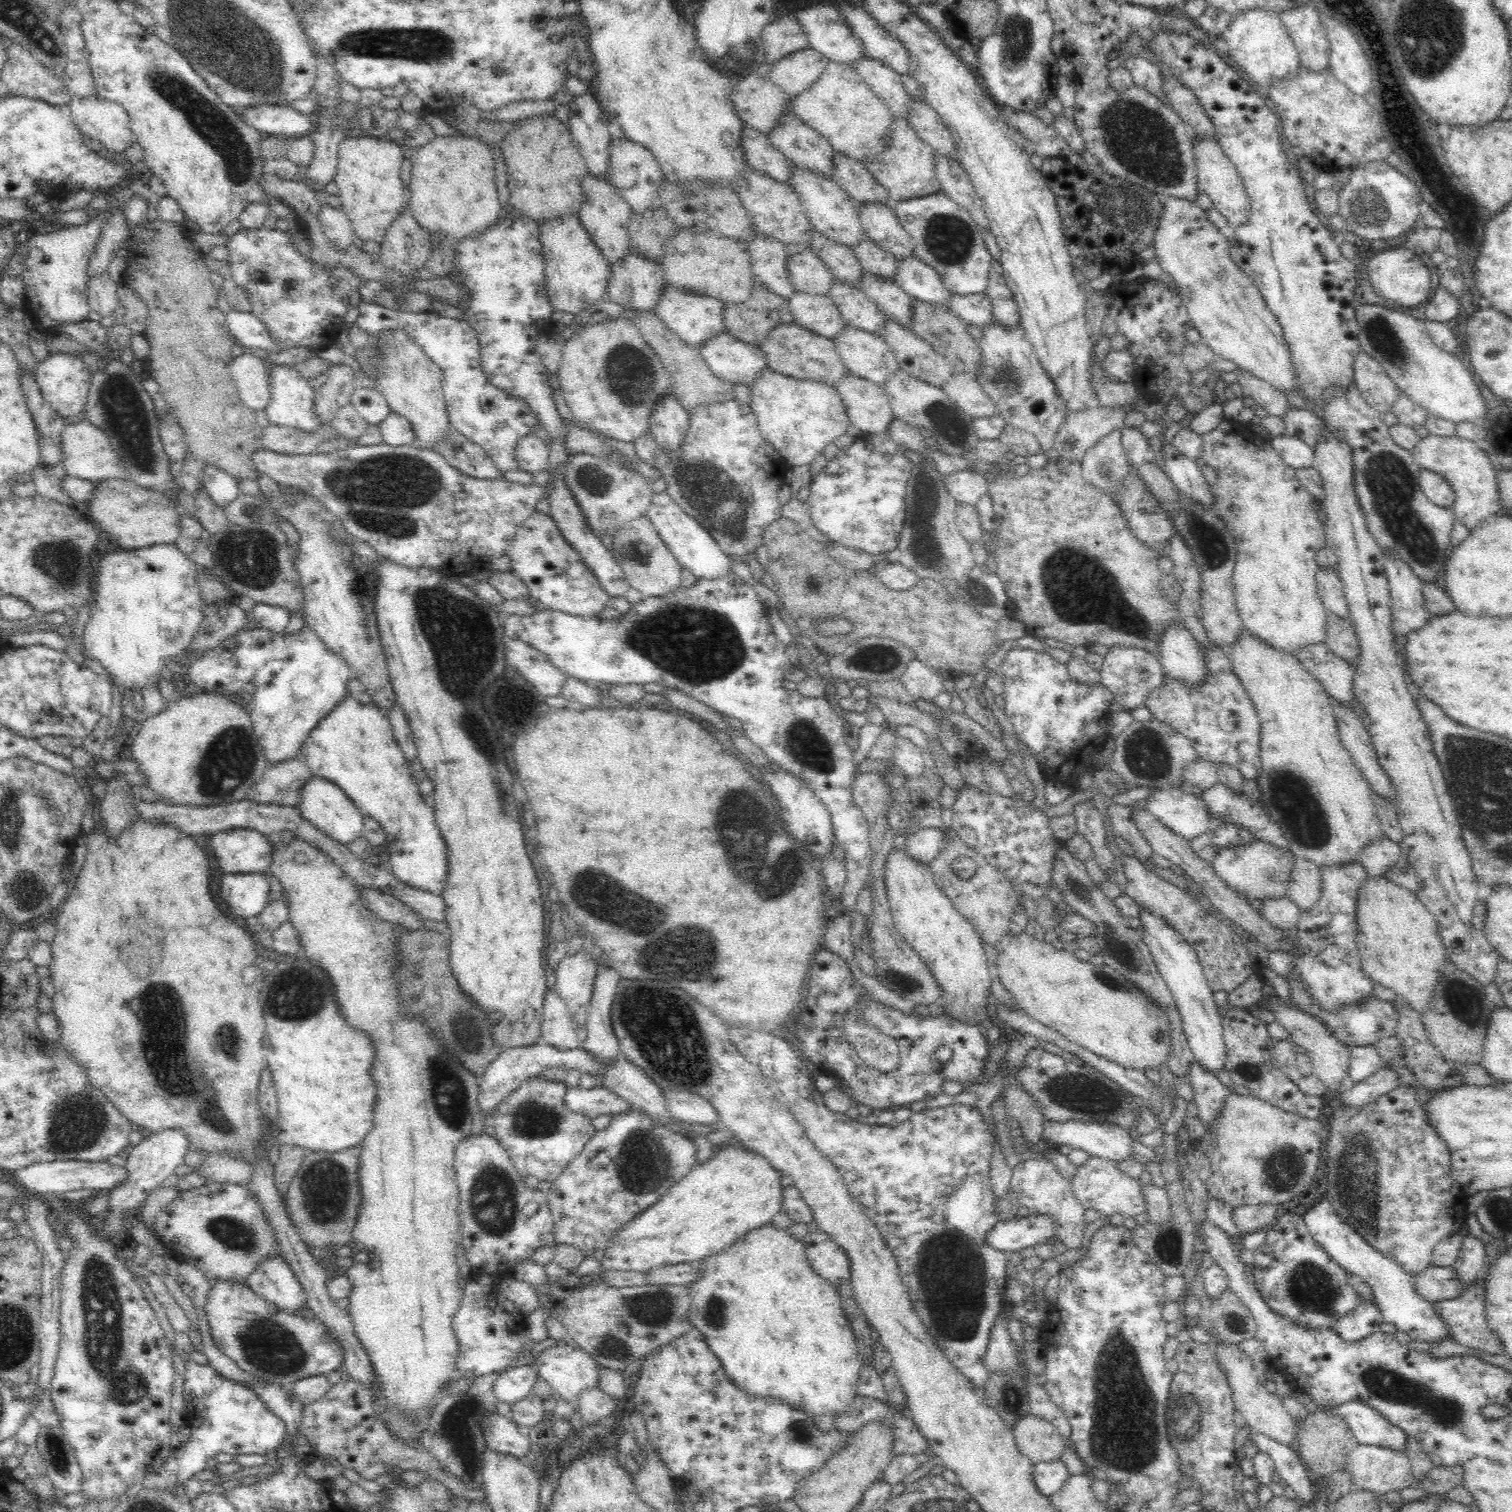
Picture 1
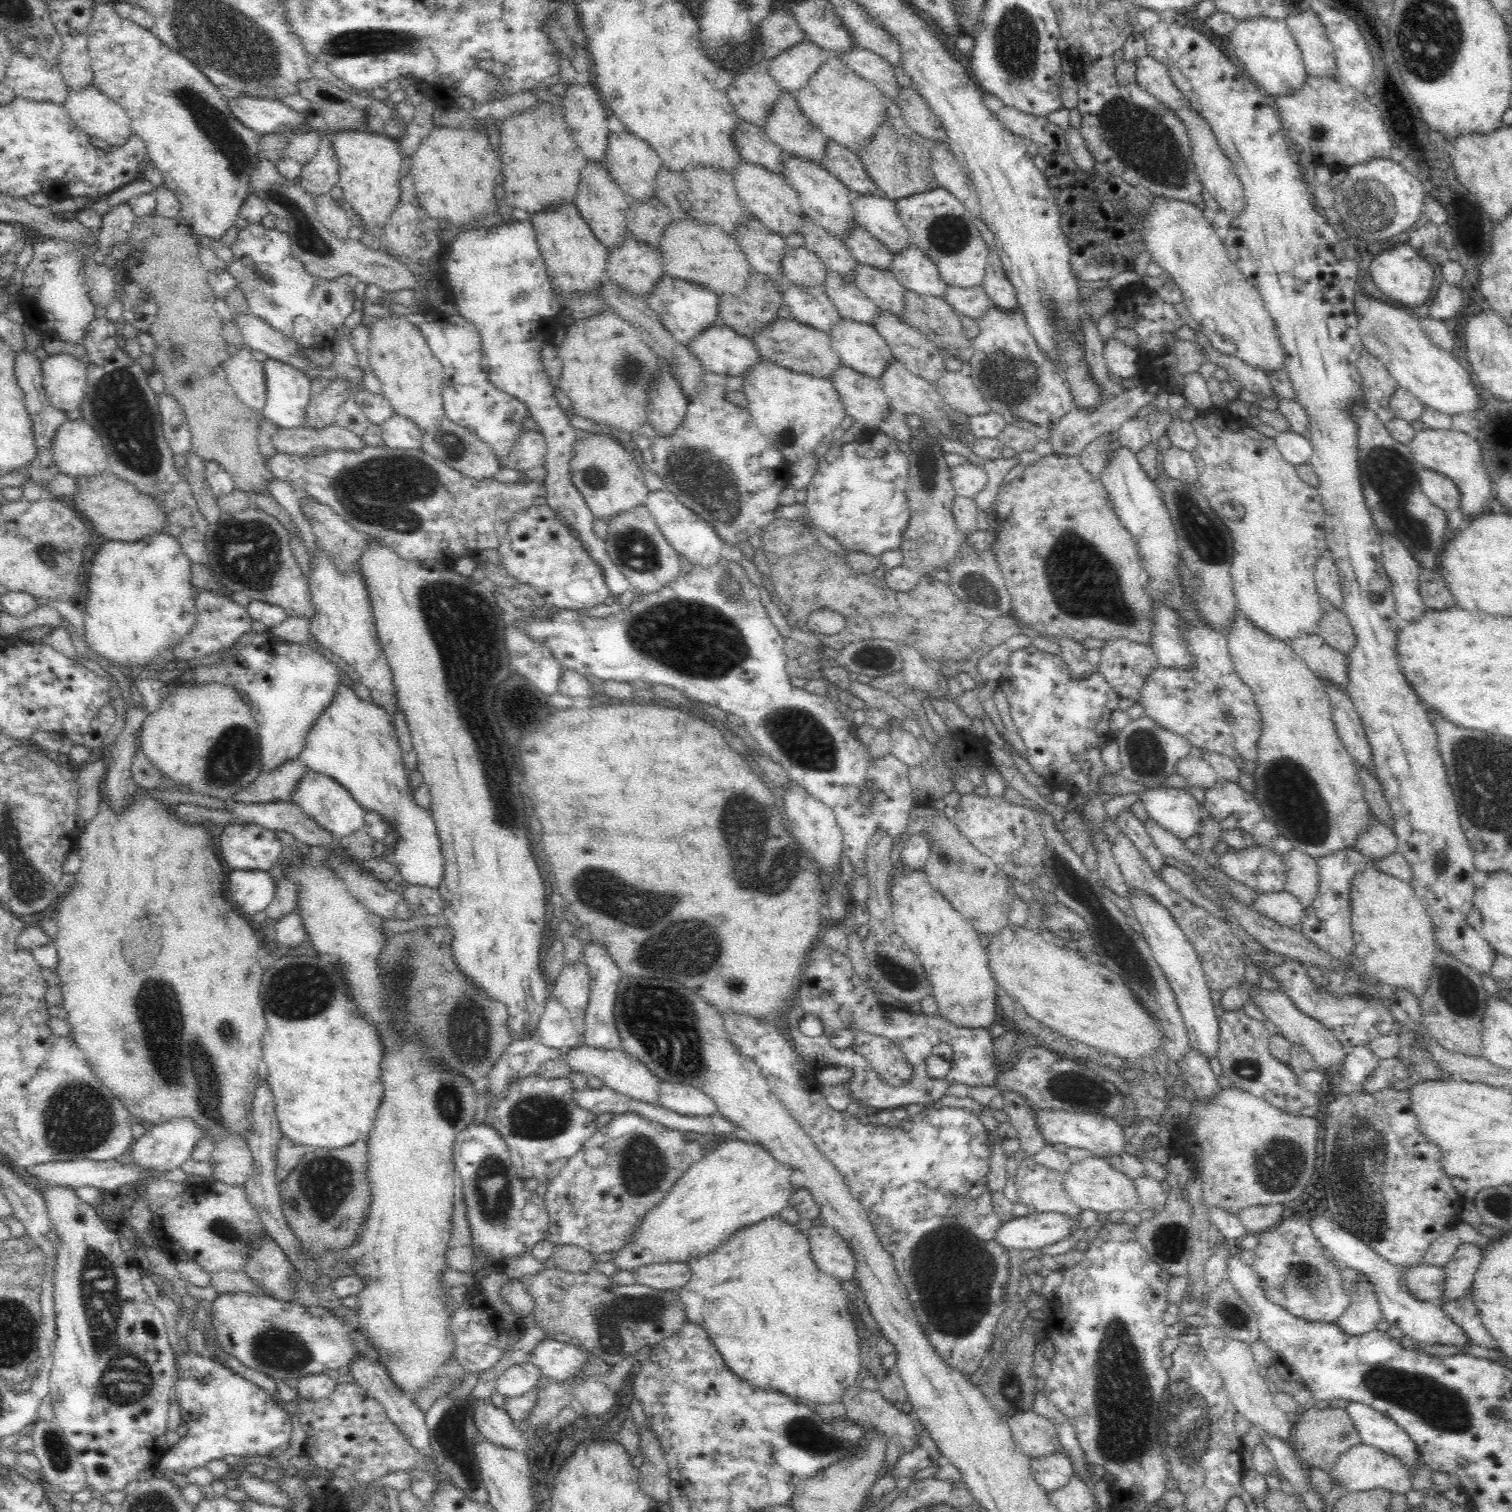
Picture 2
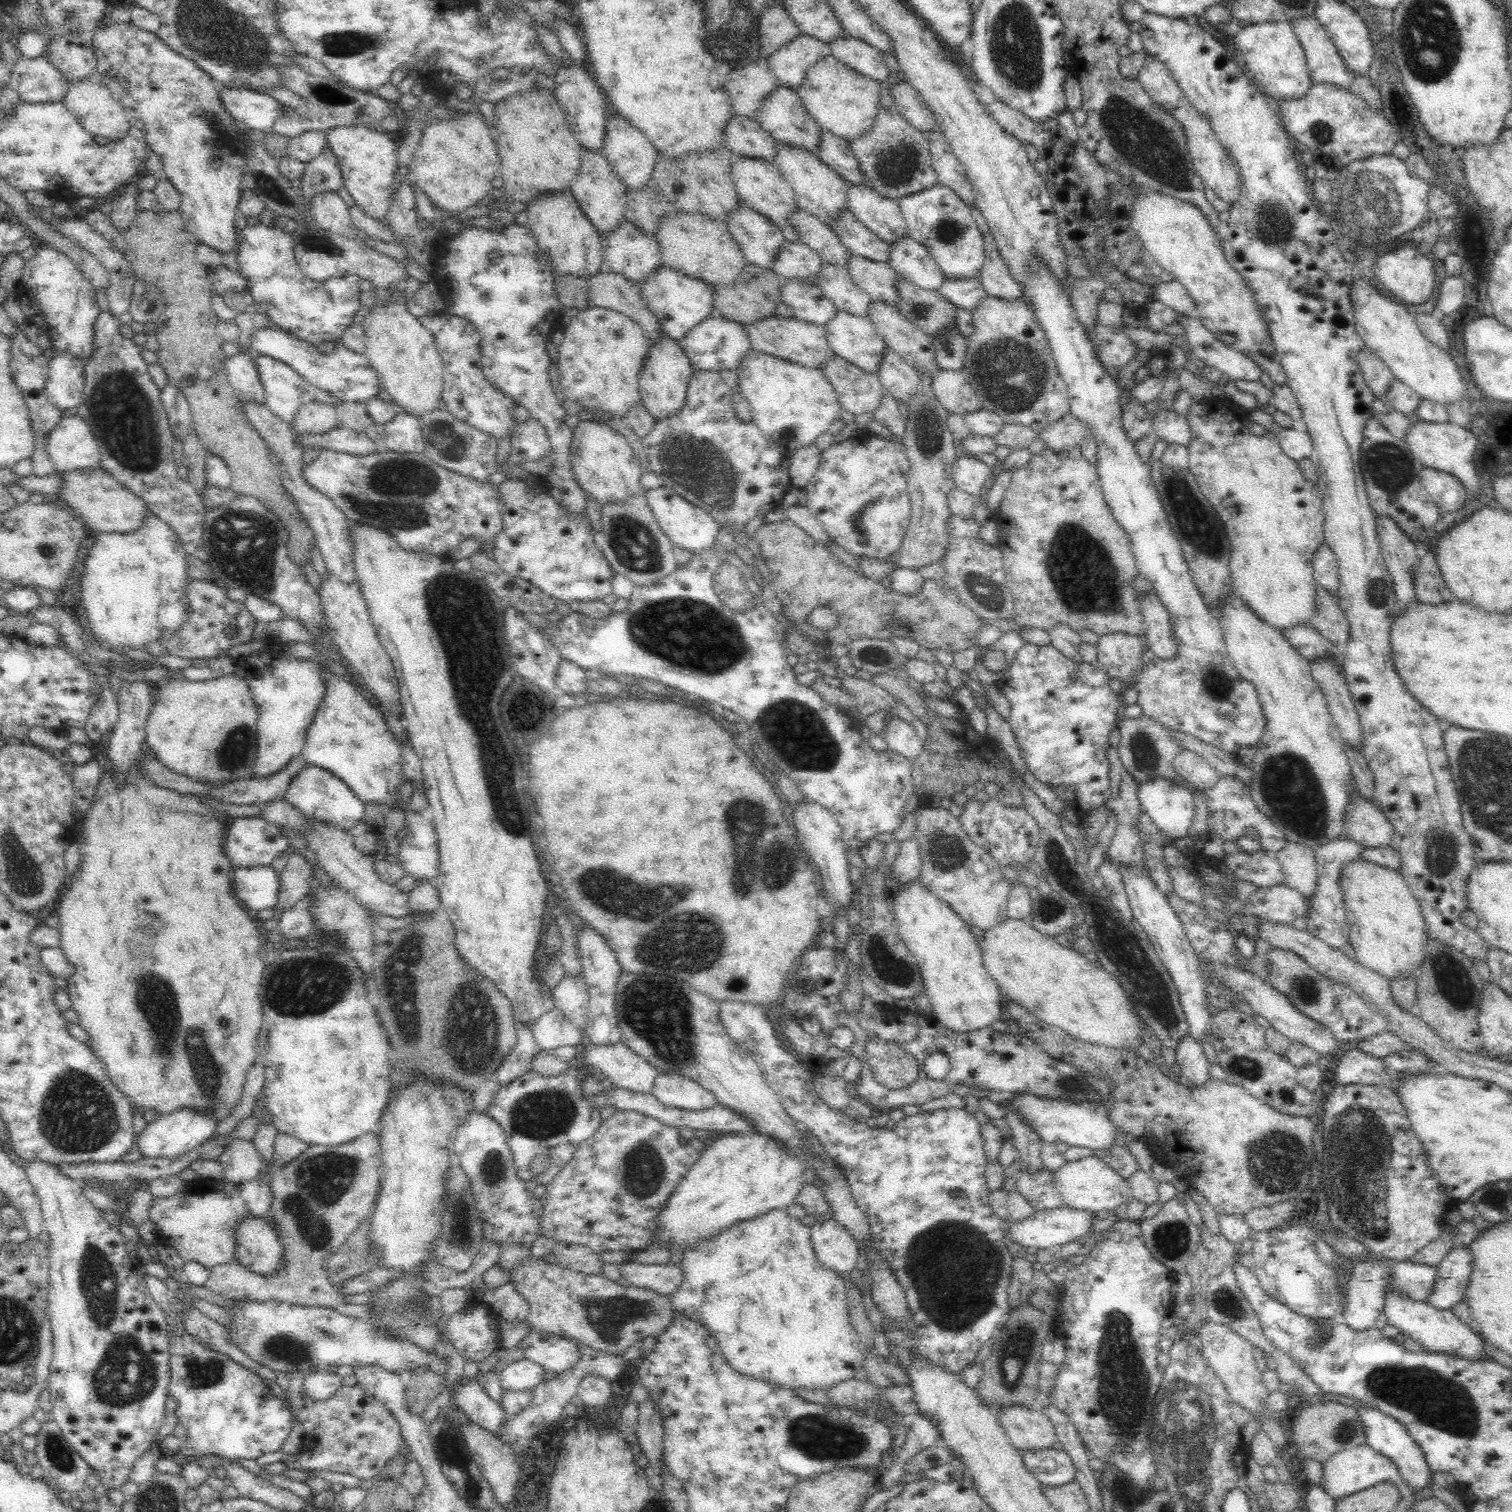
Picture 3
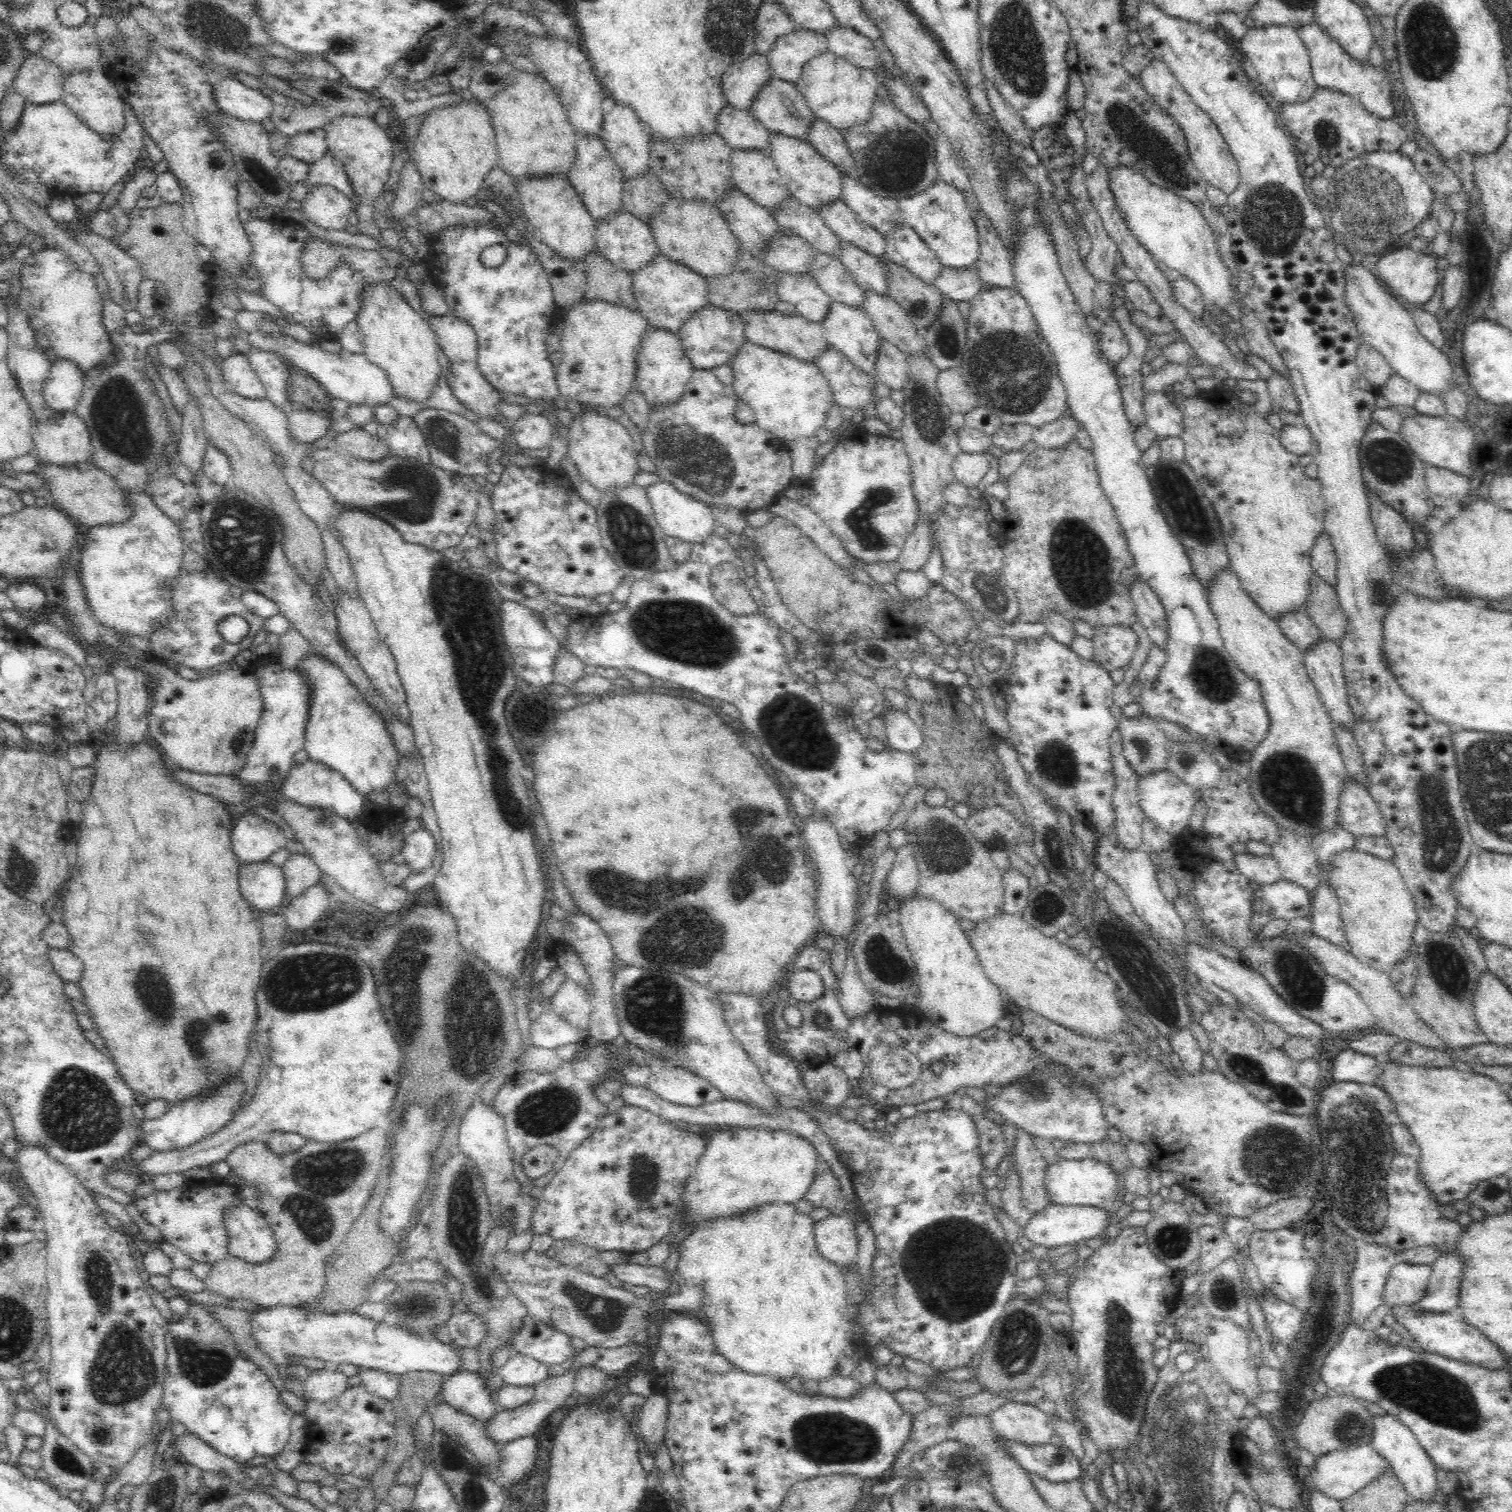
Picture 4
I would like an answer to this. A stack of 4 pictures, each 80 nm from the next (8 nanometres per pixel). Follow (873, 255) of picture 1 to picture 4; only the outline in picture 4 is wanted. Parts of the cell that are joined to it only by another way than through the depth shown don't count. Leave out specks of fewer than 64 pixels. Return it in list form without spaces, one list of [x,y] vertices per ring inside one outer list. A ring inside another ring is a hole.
[[[843,199],[824,205],[818,213],[842,243],[850,243],[874,257],[884,258],[885,236],[862,222]]]

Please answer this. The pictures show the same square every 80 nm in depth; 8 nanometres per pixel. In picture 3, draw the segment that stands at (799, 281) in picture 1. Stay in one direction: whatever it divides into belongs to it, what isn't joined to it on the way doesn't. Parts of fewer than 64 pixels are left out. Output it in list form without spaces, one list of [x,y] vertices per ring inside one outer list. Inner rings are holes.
[[[785,240],[773,262],[772,269],[784,278],[815,282],[822,265],[823,262],[819,259],[819,255],[802,241]]]

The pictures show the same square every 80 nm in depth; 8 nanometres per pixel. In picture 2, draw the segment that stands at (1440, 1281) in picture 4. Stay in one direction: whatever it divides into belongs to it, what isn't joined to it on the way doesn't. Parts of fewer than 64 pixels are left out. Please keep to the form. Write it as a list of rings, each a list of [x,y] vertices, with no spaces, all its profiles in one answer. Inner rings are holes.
[[[1461,1242],[1453,1253],[1452,1260],[1443,1266],[1445,1293],[1438,1302],[1440,1305],[1454,1303],[1470,1290],[1482,1260],[1482,1249],[1471,1242]]]

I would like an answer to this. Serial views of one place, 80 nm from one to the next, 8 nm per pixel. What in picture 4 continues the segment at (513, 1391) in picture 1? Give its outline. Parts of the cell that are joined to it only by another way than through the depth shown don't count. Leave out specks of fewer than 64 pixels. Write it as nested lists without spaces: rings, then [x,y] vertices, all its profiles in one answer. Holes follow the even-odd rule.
[[[512,1353],[510,1359],[497,1370],[504,1386],[532,1386],[543,1382],[549,1376],[549,1366],[534,1358]]]

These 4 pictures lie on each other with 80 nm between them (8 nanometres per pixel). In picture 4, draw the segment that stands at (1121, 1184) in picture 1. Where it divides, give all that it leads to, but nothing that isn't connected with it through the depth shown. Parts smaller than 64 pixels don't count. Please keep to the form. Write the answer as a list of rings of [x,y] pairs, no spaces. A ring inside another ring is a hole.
[[[1090,1158],[1082,1160],[1058,1159],[1049,1164],[1045,1170],[1045,1187],[1051,1199],[1059,1205],[1092,1206],[1100,1209],[1109,1209],[1115,1203],[1119,1204],[1122,1198],[1118,1179],[1121,1177],[1104,1161]]]

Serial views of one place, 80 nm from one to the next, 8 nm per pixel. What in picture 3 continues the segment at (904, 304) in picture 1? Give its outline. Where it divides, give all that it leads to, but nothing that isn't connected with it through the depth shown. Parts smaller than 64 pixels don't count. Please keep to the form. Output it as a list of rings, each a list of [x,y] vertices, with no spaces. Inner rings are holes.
[[[850,255],[847,269],[855,285],[873,301],[898,307],[898,277],[889,263],[869,261],[864,257]]]

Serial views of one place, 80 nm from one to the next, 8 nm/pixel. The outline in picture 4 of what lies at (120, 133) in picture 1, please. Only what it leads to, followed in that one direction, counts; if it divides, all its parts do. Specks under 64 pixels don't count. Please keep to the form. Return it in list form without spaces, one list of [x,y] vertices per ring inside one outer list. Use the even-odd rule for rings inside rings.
[[[92,69],[65,75],[61,100],[84,125],[100,134],[117,135],[125,127],[125,104],[110,77],[101,70]]]

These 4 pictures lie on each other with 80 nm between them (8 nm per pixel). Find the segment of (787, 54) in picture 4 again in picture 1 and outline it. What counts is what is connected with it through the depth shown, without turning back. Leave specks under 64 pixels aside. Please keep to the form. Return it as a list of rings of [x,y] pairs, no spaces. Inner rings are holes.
[[[812,48],[800,50],[771,64],[771,81],[793,98],[812,87],[828,63],[828,59]]]

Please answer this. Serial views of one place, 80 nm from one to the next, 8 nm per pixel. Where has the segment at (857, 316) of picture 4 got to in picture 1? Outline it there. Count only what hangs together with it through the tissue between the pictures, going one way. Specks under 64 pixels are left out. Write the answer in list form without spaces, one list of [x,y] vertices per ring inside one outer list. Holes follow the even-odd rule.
[[[850,325],[833,338],[848,372],[884,388],[899,370],[895,354],[881,337]]]

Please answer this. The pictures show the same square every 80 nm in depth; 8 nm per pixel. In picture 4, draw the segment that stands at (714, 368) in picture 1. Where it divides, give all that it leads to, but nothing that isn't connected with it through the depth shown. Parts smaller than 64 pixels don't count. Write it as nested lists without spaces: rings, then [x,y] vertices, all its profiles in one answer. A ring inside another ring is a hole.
[[[708,304],[694,313],[679,330],[680,342],[685,355],[691,360],[694,369],[714,369],[718,366],[730,365],[733,356],[747,341],[745,339],[744,323],[736,312],[724,310]]]

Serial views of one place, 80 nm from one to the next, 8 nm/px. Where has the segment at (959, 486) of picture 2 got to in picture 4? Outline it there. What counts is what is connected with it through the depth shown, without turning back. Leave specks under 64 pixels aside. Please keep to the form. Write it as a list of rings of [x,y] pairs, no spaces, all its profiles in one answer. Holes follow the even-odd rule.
[[[961,452],[952,462],[951,473],[956,483],[964,485],[973,494],[982,488],[980,482],[989,473],[989,460],[986,453],[968,454]]]

